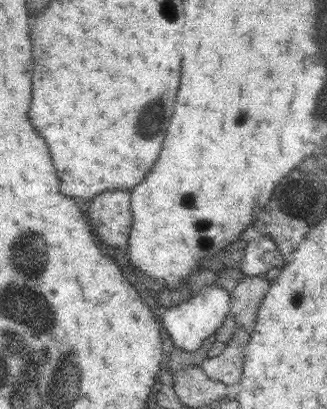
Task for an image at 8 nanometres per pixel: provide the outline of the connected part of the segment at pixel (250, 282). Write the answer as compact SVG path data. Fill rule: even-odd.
M243 276L243 280L229 294L231 314L235 316L237 324L241 324L249 334L255 328L259 304L265 298L269 288L271 288L271 282L267 282L265 276Z

